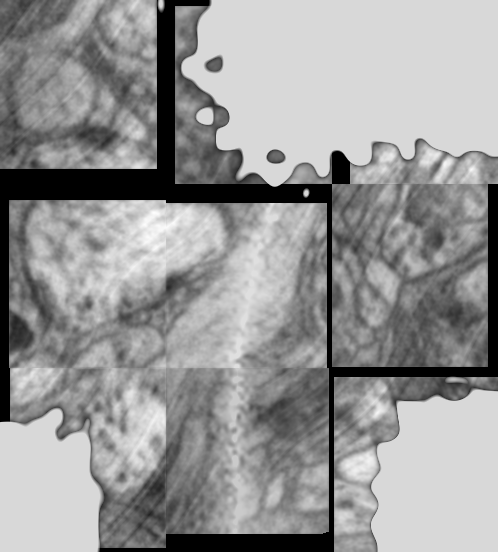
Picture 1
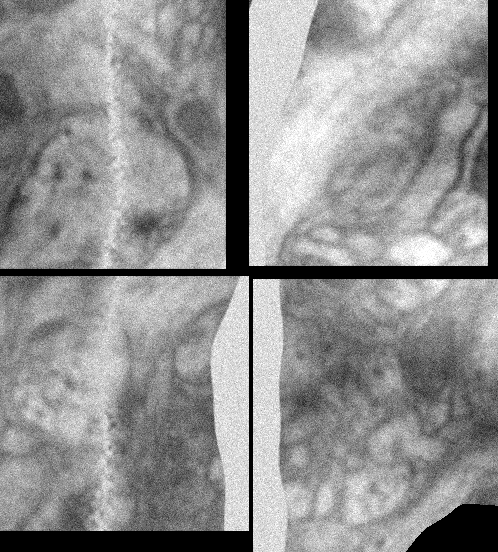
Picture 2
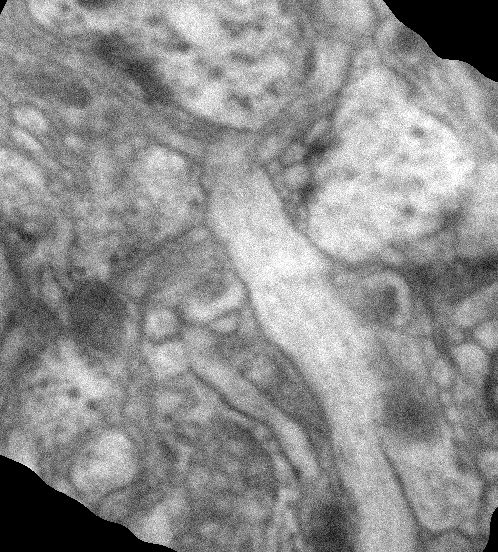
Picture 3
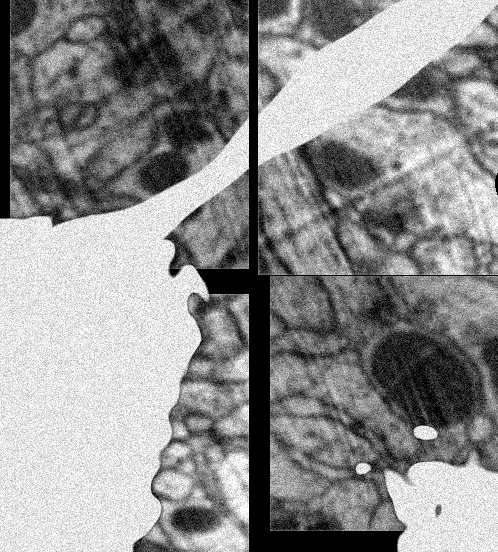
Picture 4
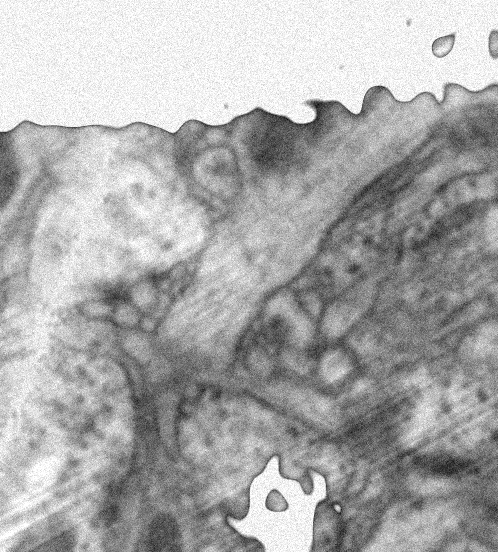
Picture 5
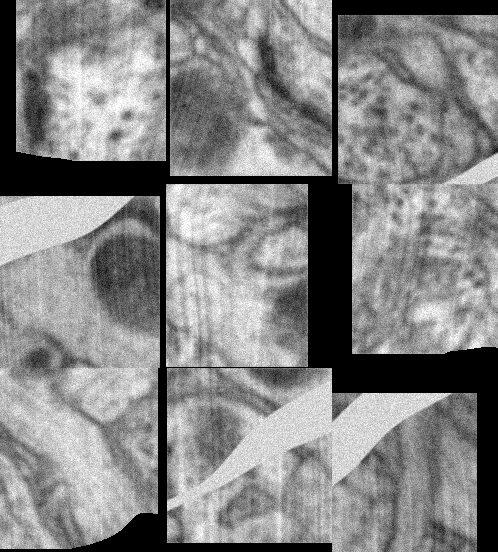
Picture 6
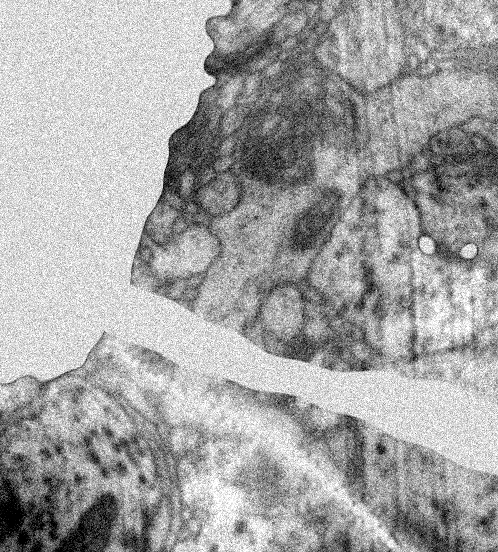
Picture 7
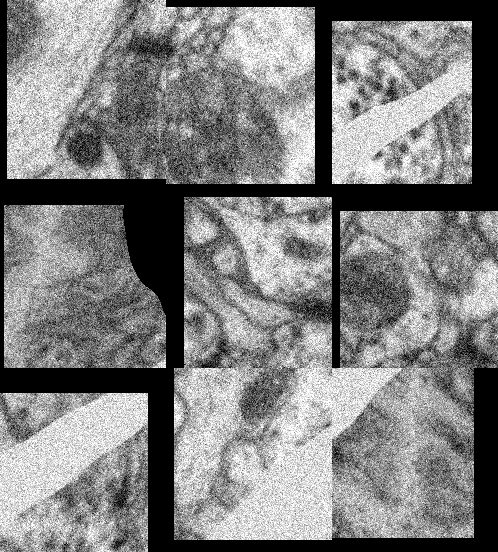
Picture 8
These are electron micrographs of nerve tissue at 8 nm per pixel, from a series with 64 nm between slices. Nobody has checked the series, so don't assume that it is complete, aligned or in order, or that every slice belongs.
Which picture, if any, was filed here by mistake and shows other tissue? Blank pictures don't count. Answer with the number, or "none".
4

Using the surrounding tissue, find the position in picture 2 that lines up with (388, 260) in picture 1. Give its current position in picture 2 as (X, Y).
(438, 233)

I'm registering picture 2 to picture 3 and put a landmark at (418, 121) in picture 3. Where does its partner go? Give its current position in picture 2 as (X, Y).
(46, 178)

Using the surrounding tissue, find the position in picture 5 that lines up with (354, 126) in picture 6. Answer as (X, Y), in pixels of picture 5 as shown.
(69, 441)

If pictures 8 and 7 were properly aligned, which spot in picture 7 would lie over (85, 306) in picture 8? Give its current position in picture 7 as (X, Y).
(474, 150)

